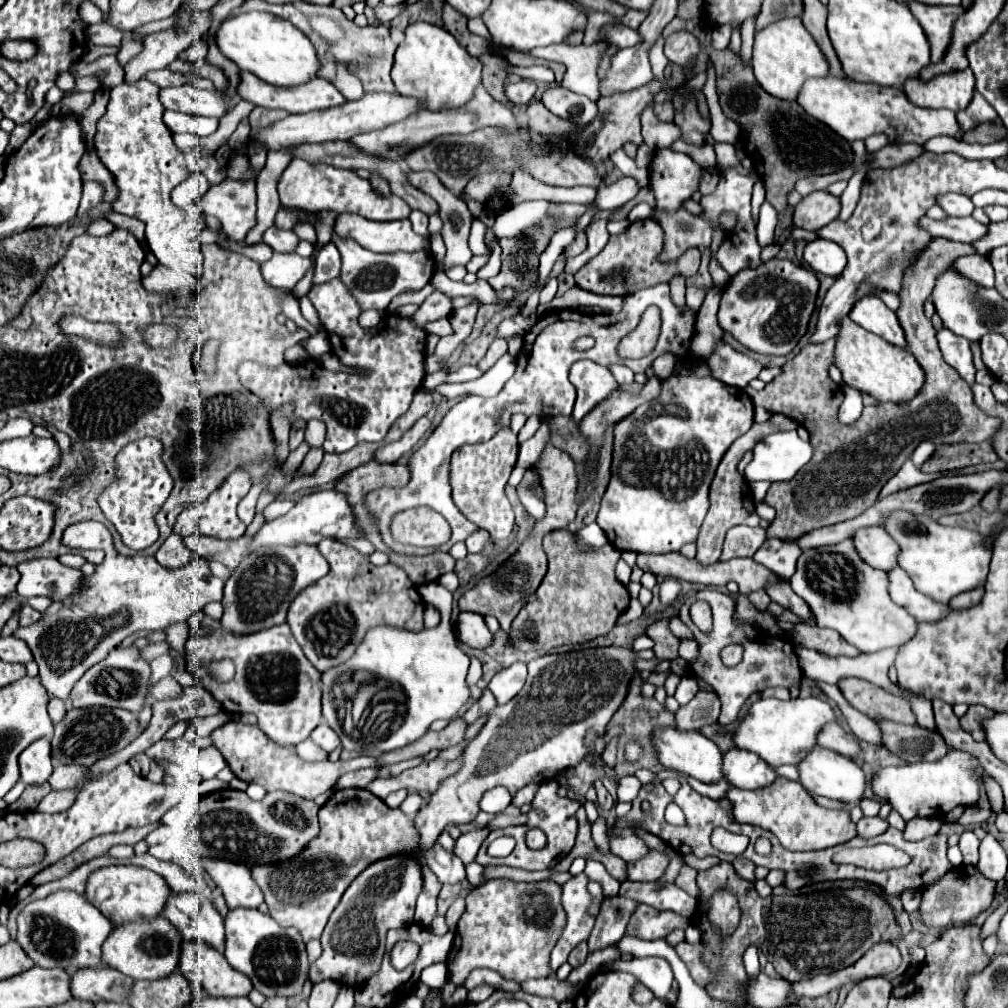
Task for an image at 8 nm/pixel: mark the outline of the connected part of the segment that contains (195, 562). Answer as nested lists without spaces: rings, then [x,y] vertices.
[[[77,522],[73,526],[67,526],[63,532],[63,542],[69,548],[101,548],[105,552],[105,558],[96,566],[95,572],[85,577],[83,590],[69,598],[69,602],[53,602],[43,618],[31,626],[19,626],[13,636],[25,640],[29,644],[29,650],[33,652],[35,662],[39,664],[39,674],[43,686],[49,690],[51,696],[67,700],[69,692],[81,680],[81,676],[101,662],[113,648],[117,648],[127,636],[139,632],[139,630],[159,630],[169,628],[177,622],[189,622],[189,618],[197,612],[201,612],[209,602],[219,602],[223,598],[223,580],[211,576],[207,558],[195,556],[187,566],[179,570],[167,570],[163,568],[153,556],[121,556],[113,548],[111,532],[101,522]]]

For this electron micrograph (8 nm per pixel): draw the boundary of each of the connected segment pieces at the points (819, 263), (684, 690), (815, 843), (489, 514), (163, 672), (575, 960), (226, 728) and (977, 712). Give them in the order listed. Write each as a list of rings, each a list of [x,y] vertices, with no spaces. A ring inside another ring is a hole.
[[[823,238],[809,242],[805,246],[803,258],[815,272],[821,272],[831,278],[837,278],[847,264],[845,250],[841,250],[841,246],[837,246],[835,242]]]
[[[683,676],[679,686],[677,686],[677,692],[675,692],[675,700],[679,700],[681,704],[687,704],[693,700],[693,696],[699,692],[697,688],[697,680],[693,676]]]
[[[777,778],[777,782],[771,786],[759,790],[741,790],[729,784],[725,798],[731,802],[737,822],[769,830],[787,850],[825,850],[837,844],[845,844],[857,836],[855,822],[847,810],[829,810],[819,806],[799,782],[787,778]]]
[[[507,428],[499,430],[489,442],[461,446],[451,458],[451,486],[455,506],[465,518],[479,528],[487,530],[493,540],[509,540],[515,528],[515,514],[505,496],[505,484],[517,462],[519,442],[517,436]]]
[[[163,654],[155,660],[151,660],[151,684],[159,682],[163,676],[167,676],[171,672],[173,666],[173,656],[171,654]]]
[[[582,941],[577,947],[575,947],[568,957],[568,962],[573,968],[582,965],[588,956],[587,941]]]
[[[227,722],[227,724],[219,726],[217,730],[211,732],[211,738],[213,738],[213,746],[223,754],[223,758],[227,760],[229,768],[233,770],[233,774],[237,778],[241,778],[245,782],[261,784],[267,792],[285,790],[285,792],[293,792],[307,800],[315,800],[319,794],[331,790],[335,786],[335,780],[345,772],[379,766],[379,760],[371,758],[371,756],[357,756],[347,762],[345,760],[303,762],[301,758],[297,758],[293,746],[279,746],[279,744],[271,742],[257,726],[247,726],[241,722]]]
[[[969,706],[967,714],[961,718],[961,726],[973,736],[977,742],[985,742],[985,730],[983,730],[983,720],[991,718],[993,710],[985,706]]]

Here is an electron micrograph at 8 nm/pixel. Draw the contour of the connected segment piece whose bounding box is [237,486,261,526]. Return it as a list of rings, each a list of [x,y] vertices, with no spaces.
[[[253,486],[253,488],[249,490],[249,494],[239,502],[237,514],[239,514],[239,518],[241,518],[241,522],[243,522],[245,526],[249,526],[251,520],[253,520],[253,516],[255,516],[255,504],[257,504],[259,494],[261,494],[261,486]]]

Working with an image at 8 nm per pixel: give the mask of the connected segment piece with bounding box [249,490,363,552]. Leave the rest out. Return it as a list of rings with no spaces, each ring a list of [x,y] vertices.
[[[321,490],[309,496],[303,496],[287,514],[265,522],[261,530],[251,538],[249,552],[259,550],[261,546],[297,546],[297,544],[317,546],[323,538],[335,538],[335,540],[363,538],[359,528],[355,526],[347,498],[335,490]]]

